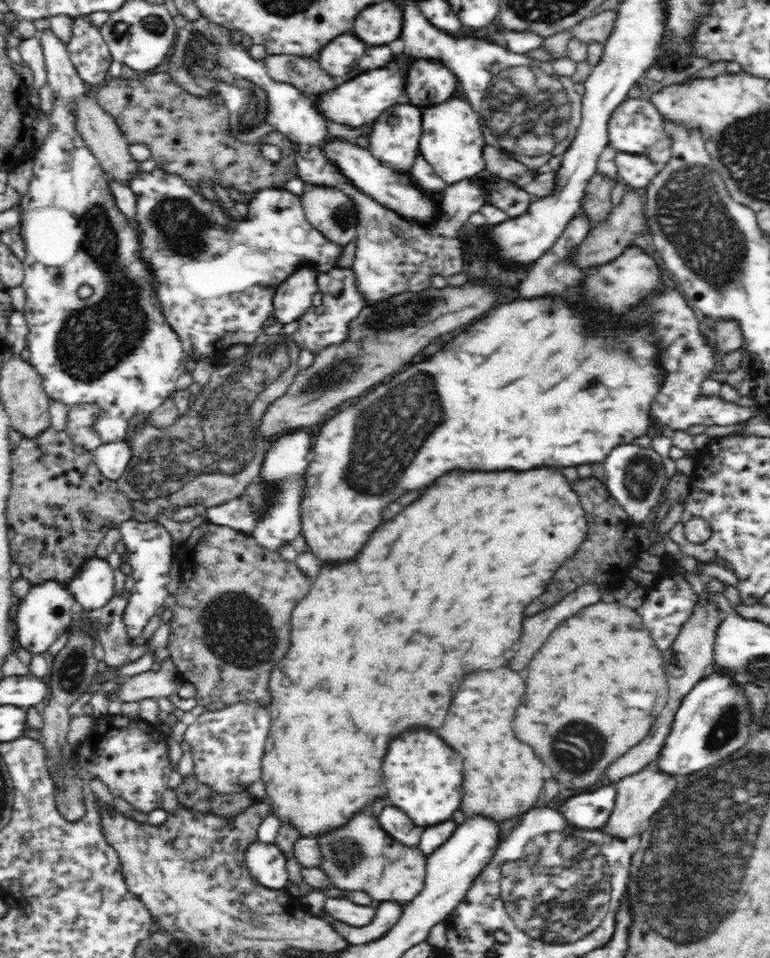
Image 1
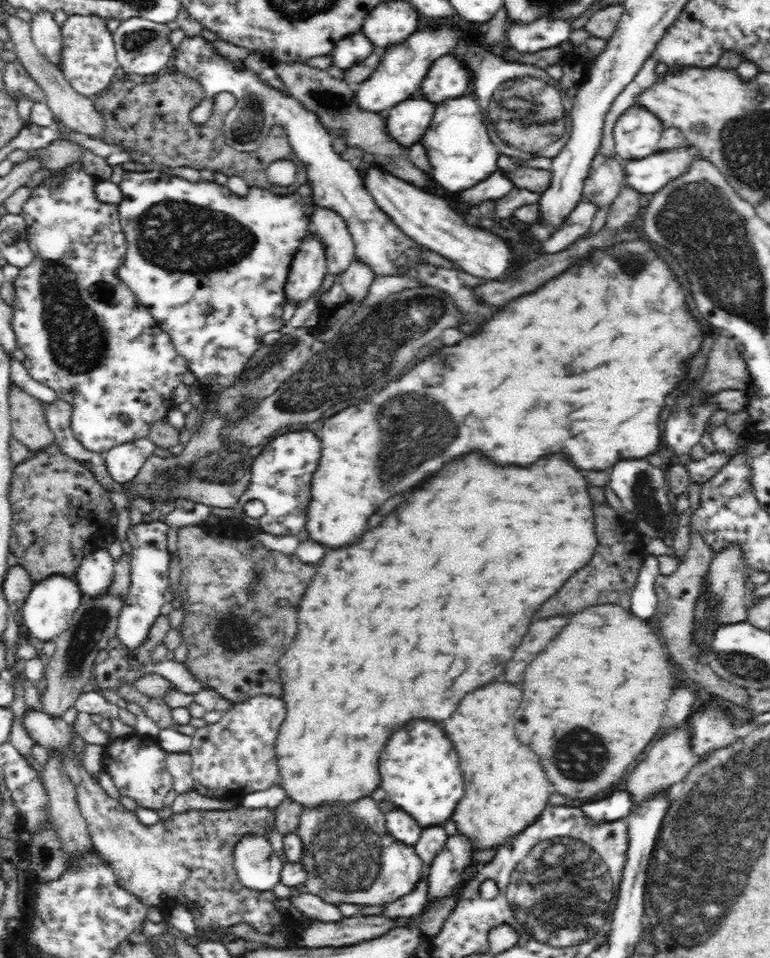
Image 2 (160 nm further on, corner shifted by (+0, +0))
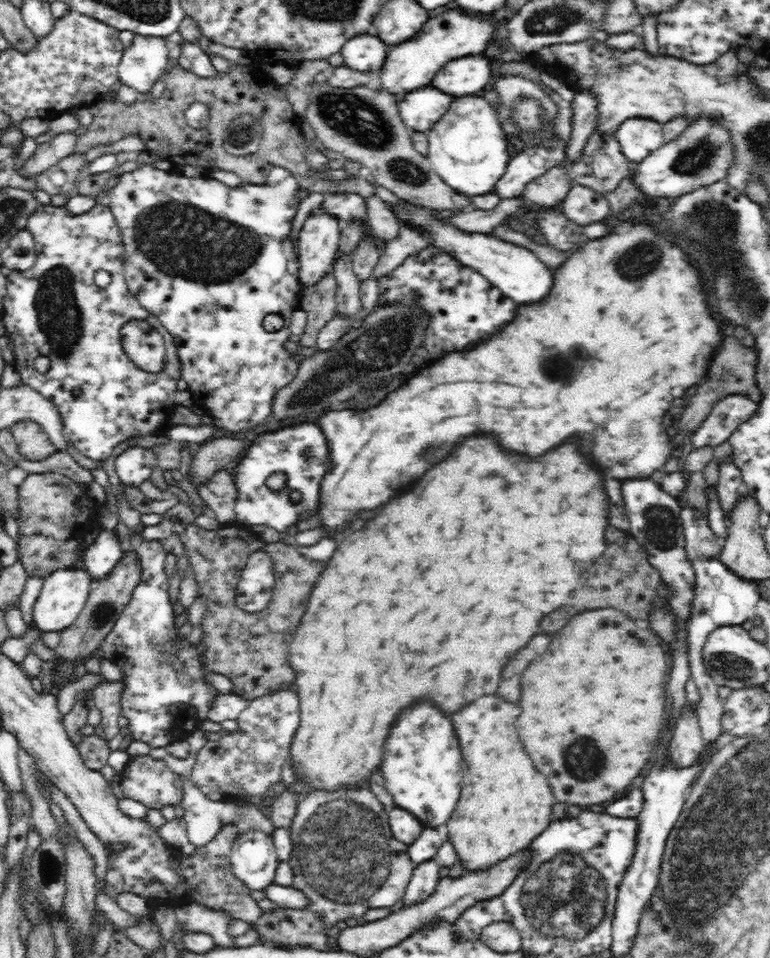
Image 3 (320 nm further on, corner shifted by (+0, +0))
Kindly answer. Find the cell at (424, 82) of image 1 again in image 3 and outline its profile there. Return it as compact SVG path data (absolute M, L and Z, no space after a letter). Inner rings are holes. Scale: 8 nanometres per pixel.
M468 56L448 62L431 82L448 95L468 96L484 90L492 80L492 60L484 56Z

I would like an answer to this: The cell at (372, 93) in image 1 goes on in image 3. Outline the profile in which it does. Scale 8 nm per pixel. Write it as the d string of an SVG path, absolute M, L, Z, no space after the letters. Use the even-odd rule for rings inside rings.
M448 10L436 18L430 18L424 23L422 30L406 42L394 45L388 52L388 58L384 58L384 66L381 66L379 76L381 78L382 92L402 96L400 92L410 93L420 86L431 84L432 78L438 70L444 68L448 60L456 60L460 56L470 54L482 54L496 36L496 22L484 16L468 14L462 10Z

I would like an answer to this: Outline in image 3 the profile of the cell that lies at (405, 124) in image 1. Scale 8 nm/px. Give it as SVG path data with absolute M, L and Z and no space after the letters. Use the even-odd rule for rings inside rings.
M423 86L418 90L414 89L400 97L400 118L409 130L417 133L427 133L453 103L454 97L434 86Z

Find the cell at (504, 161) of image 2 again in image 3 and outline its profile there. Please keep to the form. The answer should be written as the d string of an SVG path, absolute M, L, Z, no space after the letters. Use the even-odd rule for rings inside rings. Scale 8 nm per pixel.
M565 166L552 168L544 177L528 183L522 196L546 208L557 208L574 186L571 172Z

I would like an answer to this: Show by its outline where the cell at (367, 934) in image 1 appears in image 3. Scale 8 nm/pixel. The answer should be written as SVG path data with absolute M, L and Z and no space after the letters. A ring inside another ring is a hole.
M434 860L422 862L413 870L410 882L402 898L404 905L427 899L440 880L440 865Z

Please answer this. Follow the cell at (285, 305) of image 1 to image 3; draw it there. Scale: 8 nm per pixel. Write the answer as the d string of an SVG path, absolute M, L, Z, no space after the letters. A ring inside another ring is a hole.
M330 213L308 215L297 242L297 259L300 263L296 278L300 285L316 284L332 271L341 238L338 220Z

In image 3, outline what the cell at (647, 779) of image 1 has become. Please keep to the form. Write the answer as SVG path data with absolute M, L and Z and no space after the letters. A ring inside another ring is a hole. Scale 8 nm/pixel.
M686 712L677 721L669 739L669 758L676 768L688 768L696 763L703 750L703 735L694 712Z

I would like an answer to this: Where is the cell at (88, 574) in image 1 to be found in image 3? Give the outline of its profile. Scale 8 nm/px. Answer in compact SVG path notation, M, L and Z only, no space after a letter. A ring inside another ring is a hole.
M103 529L84 550L84 570L93 581L102 581L122 558L122 548L116 533Z

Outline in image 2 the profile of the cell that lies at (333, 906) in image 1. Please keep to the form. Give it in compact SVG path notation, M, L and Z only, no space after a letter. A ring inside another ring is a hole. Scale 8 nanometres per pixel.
M303 889L298 894L290 896L289 900L293 906L308 916L309 920L317 919L322 922L333 923L343 919L342 913L336 905Z

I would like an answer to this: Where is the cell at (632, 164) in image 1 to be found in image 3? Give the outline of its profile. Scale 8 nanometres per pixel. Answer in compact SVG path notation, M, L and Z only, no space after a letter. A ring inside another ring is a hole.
M710 120L692 122L683 134L665 143L644 160L631 167L631 178L642 192L660 198L678 198L708 182L725 181L732 167L734 154L732 136Z

